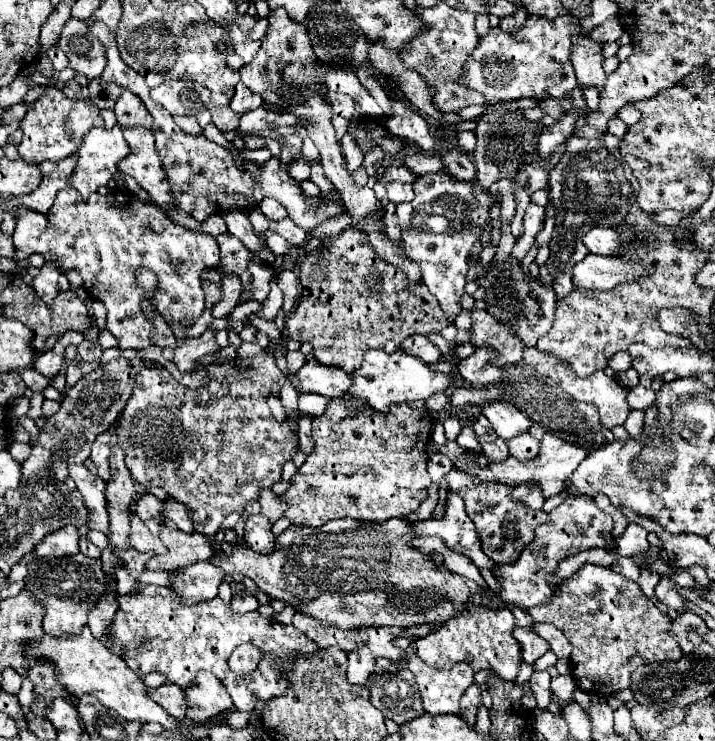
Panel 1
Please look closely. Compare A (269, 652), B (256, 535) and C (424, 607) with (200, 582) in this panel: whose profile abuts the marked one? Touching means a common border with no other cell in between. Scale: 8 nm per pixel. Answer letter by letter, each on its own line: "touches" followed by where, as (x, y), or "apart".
A: touches (197, 602)
B: apart
C: touches (218, 566)

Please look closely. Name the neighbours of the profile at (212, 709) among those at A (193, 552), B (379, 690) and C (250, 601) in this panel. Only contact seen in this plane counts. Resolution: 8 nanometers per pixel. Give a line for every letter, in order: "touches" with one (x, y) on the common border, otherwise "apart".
A: apart
B: apart
C: apart

